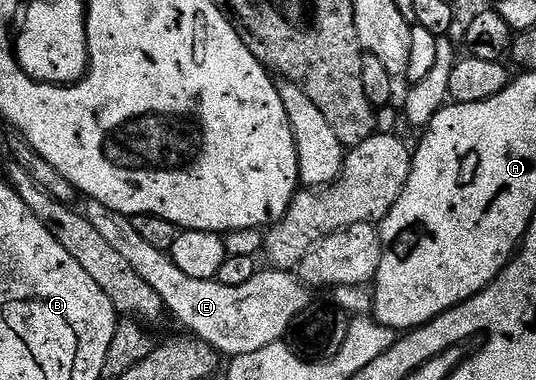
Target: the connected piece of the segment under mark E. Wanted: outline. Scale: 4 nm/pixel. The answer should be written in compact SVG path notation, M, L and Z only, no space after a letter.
M89 202L87 206L88 208L83 208L82 214L88 218L90 225L94 225L94 229L98 229L98 233L102 233L103 239L125 261L130 261L134 273L138 273L138 277L142 277L142 281L146 281L146 285L150 285L150 289L154 289L154 293L158 293L158 297L162 297L165 310L170 315L172 313L190 330L187 332L190 332L195 338L206 341L221 356L233 359L246 353L258 352L260 349L266 348L267 345L281 342L289 334L297 316L309 310L308 294L310 294L310 288L307 283L300 279L299 274L292 271L277 271L275 269L264 271L264 269L260 269L257 270L254 277L250 277L250 281L246 281L246 285L222 285L217 283L215 279L190 277L186 273L182 273L182 269L178 269L178 265L172 260L169 252L154 249L134 229L129 216L106 209L106 205L101 203Z

